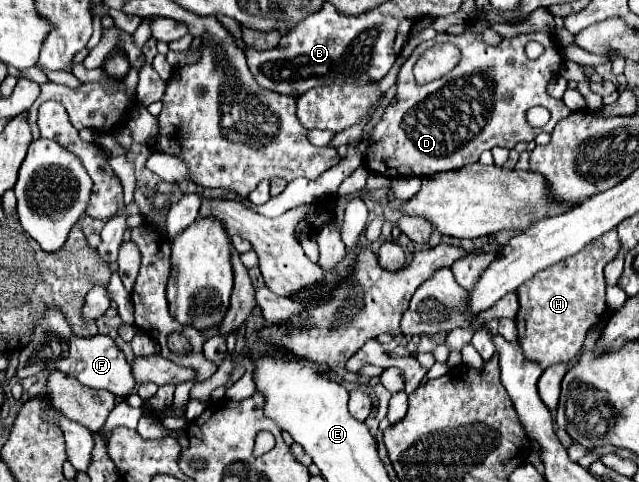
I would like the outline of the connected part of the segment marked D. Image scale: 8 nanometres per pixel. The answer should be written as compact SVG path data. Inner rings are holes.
M443 33L443 43L445 41L461 49L461 61L453 71L449 71L449 75L427 85L415 83L413 65L425 49L437 45L435 39L421 43L401 67L397 77L397 97L385 109L365 153L365 165L371 173L385 177L429 177L443 171L457 171L465 165L477 163L483 151L491 151L493 147L513 149L519 141L533 141L541 131L551 133L557 121L571 113L563 101L557 101L547 93L547 83L559 75L563 63L561 51L551 35L517 35L513 39L503 39L497 47L485 45L473 33ZM529 41L541 43L545 47L543 55L529 59L525 55L525 45ZM535 105L551 111L551 119L543 127L531 127L527 123L527 111Z

